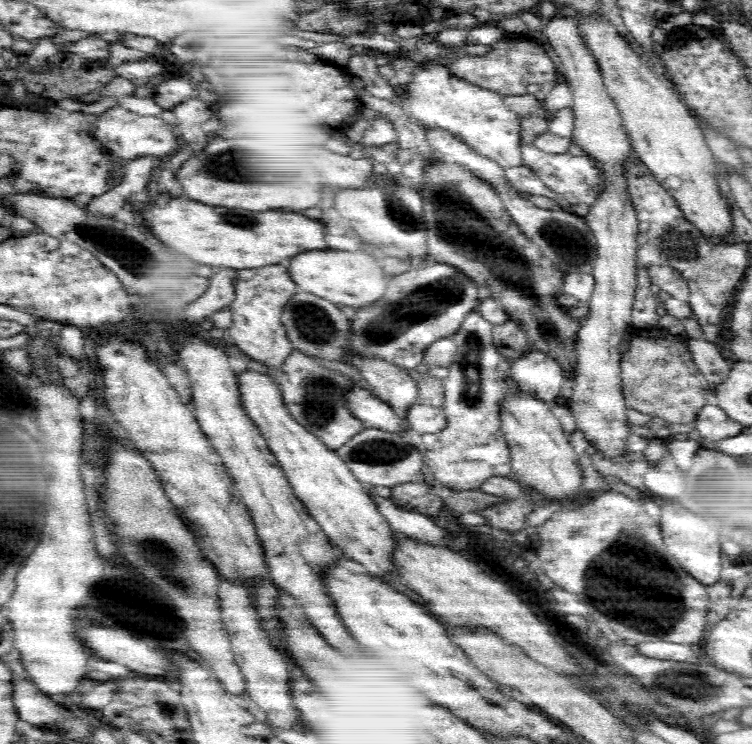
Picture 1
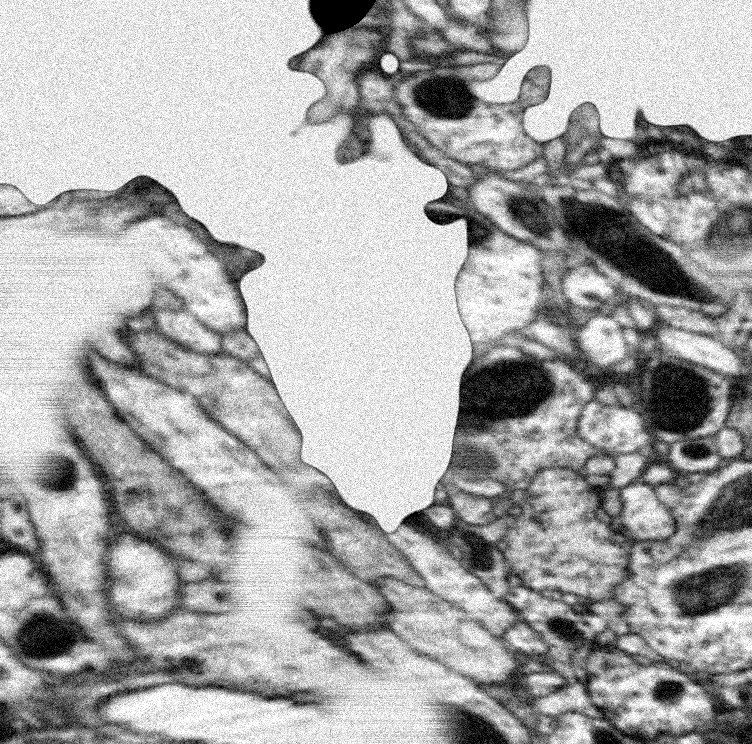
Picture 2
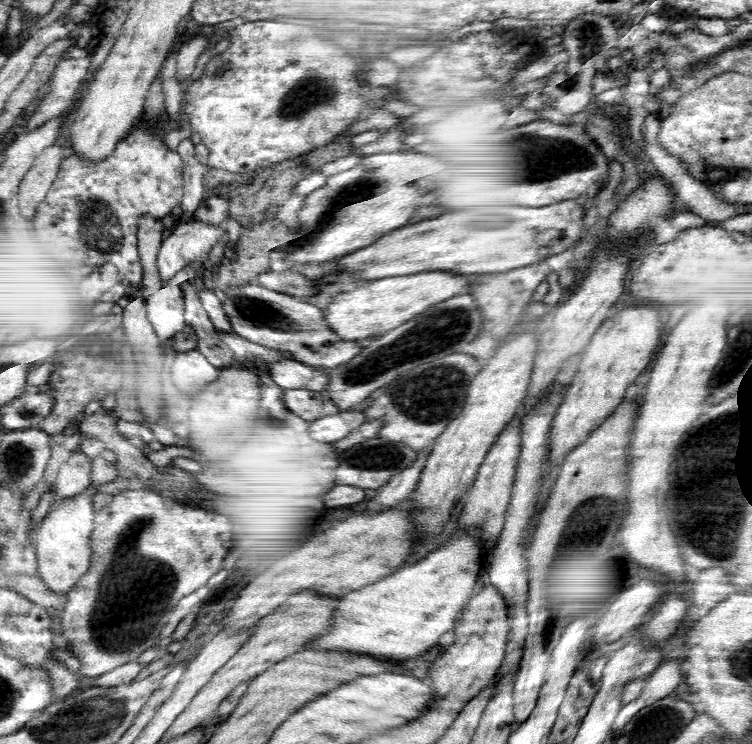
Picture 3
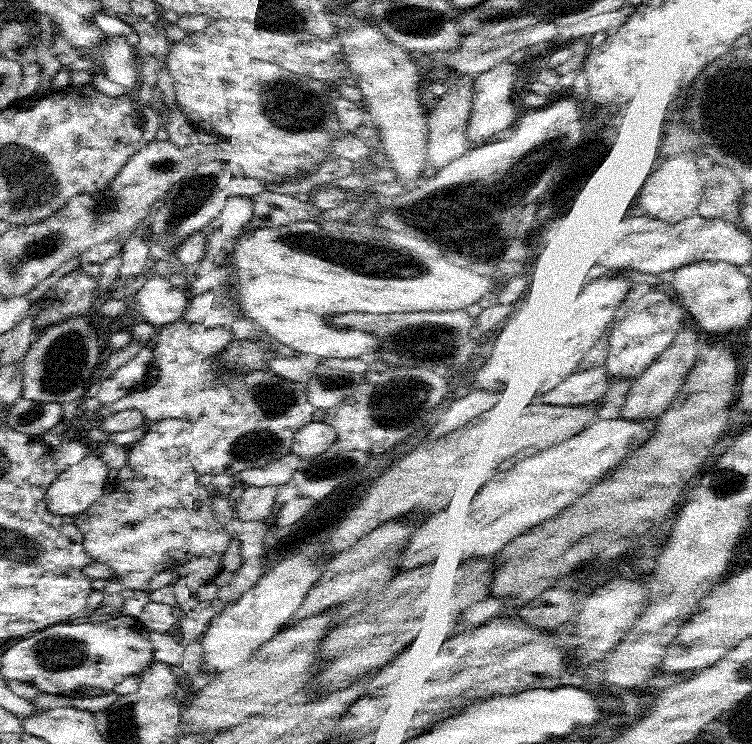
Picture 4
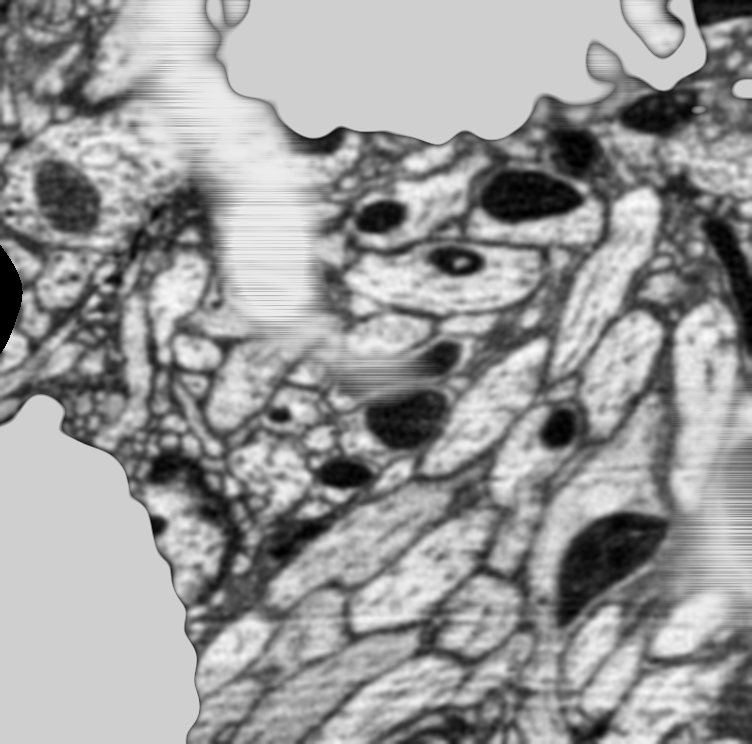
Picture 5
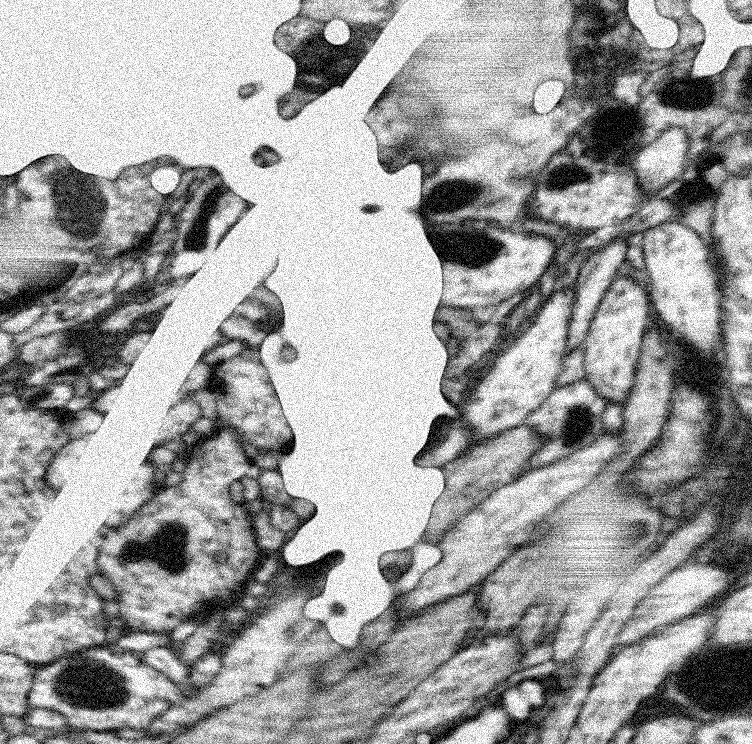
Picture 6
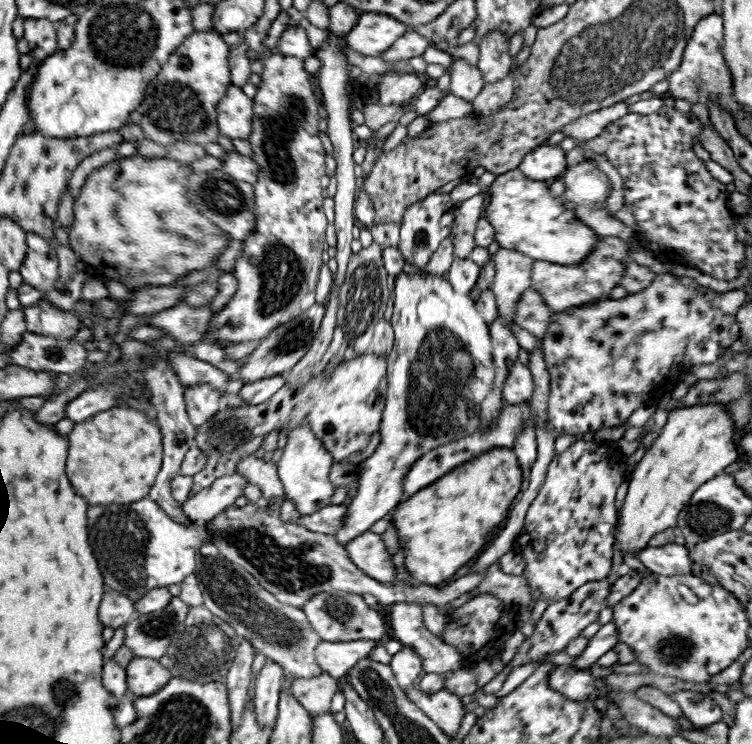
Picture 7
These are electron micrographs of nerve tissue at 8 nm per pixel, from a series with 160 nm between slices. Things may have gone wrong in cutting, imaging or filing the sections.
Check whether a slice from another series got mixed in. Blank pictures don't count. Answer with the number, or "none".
7

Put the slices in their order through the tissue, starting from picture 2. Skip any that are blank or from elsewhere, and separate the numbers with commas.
2, 4, 6, 5, 3, 1

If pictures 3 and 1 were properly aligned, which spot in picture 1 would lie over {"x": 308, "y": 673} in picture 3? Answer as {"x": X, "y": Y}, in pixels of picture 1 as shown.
{"x": 446, "y": 690}

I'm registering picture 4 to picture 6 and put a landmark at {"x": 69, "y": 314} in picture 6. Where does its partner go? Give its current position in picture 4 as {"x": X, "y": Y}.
{"x": 36, "y": 320}

